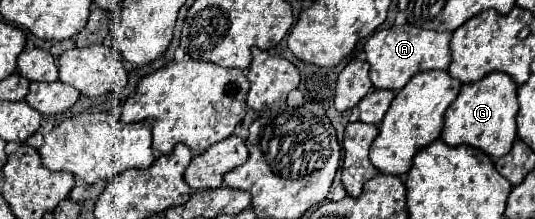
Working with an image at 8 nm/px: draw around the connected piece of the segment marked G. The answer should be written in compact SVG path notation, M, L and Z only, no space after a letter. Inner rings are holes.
M491 72L479 82L461 86L457 100L445 112L445 126L441 138L445 140L445 144L451 146L467 144L479 148L491 158L505 156L517 138L517 110L517 84L513 84L513 80L503 72Z

